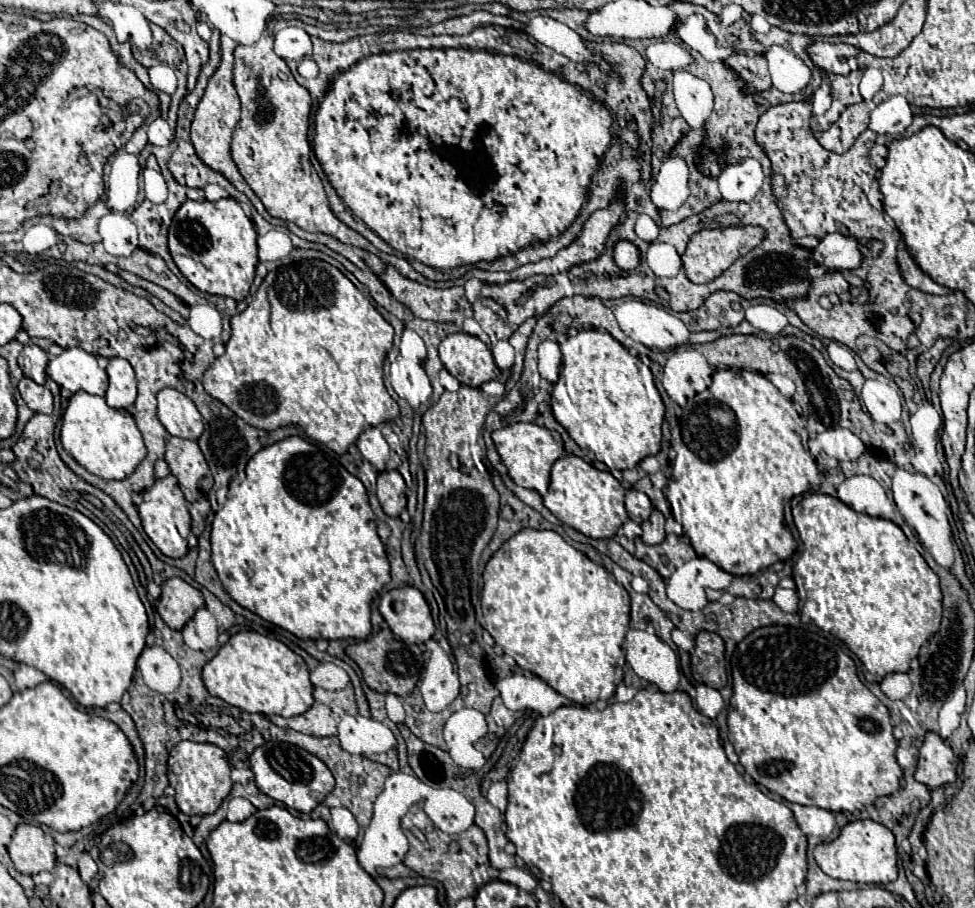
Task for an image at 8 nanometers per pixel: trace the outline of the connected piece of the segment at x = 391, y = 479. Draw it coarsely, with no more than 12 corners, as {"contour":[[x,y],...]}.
{"contour":[[397,470],[377,474],[377,498],[389,516],[407,506],[407,486]]}

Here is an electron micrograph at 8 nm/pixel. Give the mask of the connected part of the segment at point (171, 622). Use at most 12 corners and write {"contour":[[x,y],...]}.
{"contour":[[169,578],[157,612],[181,630],[205,606],[203,594],[181,578]]}

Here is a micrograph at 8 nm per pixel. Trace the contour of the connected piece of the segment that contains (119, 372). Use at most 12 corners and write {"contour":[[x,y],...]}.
{"contour":[[123,358],[107,366],[111,408],[129,408],[137,398],[133,366]]}

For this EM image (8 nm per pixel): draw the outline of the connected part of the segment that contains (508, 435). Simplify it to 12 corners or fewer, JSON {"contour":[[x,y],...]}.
{"contour":[[517,422],[493,432],[517,486],[545,494],[563,456],[555,430]]}

